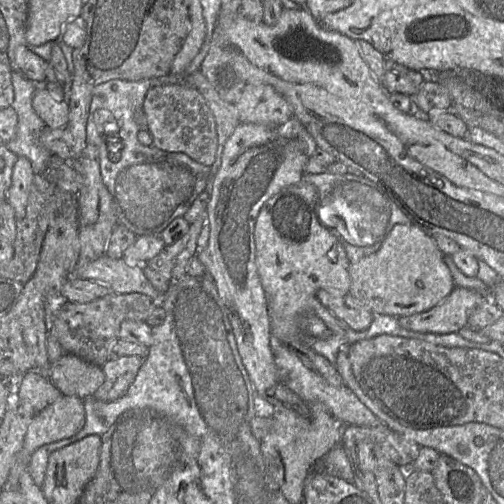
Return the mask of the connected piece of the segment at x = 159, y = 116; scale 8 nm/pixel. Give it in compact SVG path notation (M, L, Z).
M181 84L152 87L144 99L143 112L154 146L165 151L184 153L205 166L213 164L218 144L216 122L206 100L196 88Z

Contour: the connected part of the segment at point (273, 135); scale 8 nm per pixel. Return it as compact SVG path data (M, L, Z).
M294 116L277 127L239 123L226 141L221 164L210 187L207 202L210 237L207 247L204 250L199 250L196 256L215 282L219 296L226 307L238 353L255 390L254 408L258 417L273 416L275 407L267 397L273 397L273 388L280 382L280 379L270 344L269 302L263 290L255 261L255 222L261 207L268 199L282 189L301 182L305 173L304 166L317 147L314 138Z

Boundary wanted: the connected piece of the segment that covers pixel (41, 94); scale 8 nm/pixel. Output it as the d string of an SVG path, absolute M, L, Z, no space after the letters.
M37 86L32 97L32 107L46 127L66 127L69 120L67 101L54 98L45 88Z

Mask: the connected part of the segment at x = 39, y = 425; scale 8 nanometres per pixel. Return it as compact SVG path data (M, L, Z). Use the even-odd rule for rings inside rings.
M61 395L54 403L36 413L27 429L23 446L17 454L16 459L10 468L4 489L17 489L21 474L28 470L32 454L41 446L70 438L77 434L85 425L85 412L83 399L76 396Z

